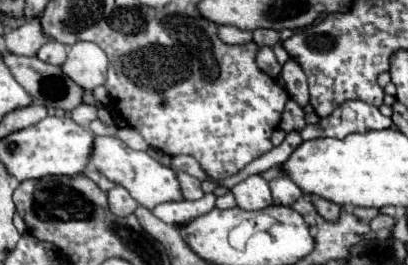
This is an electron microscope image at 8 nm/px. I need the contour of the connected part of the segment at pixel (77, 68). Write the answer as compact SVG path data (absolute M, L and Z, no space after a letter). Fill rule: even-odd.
M77 42L69 48L69 56L61 66L63 72L85 90L104 86L109 78L109 58L93 42Z

